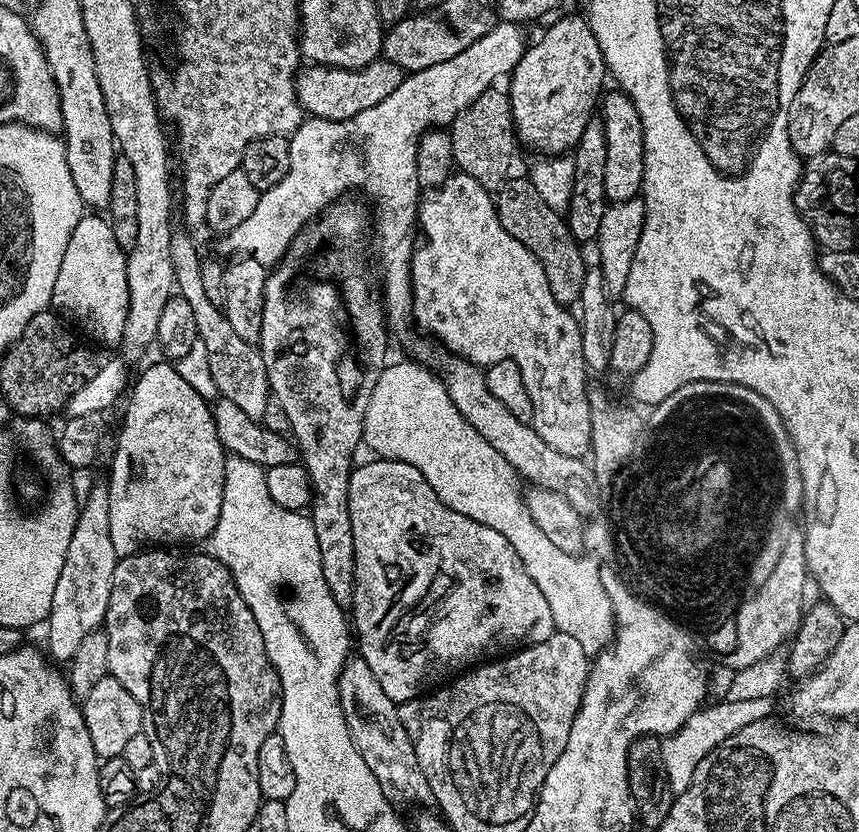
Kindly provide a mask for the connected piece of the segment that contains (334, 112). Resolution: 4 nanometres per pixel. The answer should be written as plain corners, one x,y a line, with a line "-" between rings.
385,58
372,60
365,67
358,69
308,64
297,73
296,98
301,109
311,117
342,121
376,106
389,97
402,84
405,75
406,71
401,66

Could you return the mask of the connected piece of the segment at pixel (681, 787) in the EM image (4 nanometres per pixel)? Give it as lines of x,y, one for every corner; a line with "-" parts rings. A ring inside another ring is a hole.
773,697
747,699
746,702
734,702
721,699
719,702
708,702
699,708
673,736
663,737
662,762
666,762
666,778
670,782
673,793
684,792
690,786
690,778
694,778
694,770
698,770
698,762
706,758
719,744
726,742
742,726
750,726
750,722
769,719
773,715
775,701

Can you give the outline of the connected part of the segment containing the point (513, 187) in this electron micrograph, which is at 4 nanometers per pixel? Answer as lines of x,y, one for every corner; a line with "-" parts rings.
509,178
504,181
501,188
495,193
496,213
506,230
526,250
530,250
538,258
542,270
546,270
546,282
550,282
550,294
560,304
572,306
579,301
582,294
583,280
586,271
584,256
580,253
581,245
572,237
568,228
567,219
561,213
550,210
538,190
534,190
531,179
516,180

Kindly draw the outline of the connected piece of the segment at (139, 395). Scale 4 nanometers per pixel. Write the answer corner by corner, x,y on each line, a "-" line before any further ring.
171,363
152,364
140,377
135,377
130,391
127,393
128,409
124,412
124,421
120,424
120,437
116,440
116,453
112,456
112,469
108,472
106,487
110,498
110,542
114,542
117,557
133,556
135,552
147,549
149,546
196,546
207,541
212,535
214,526
218,526
222,494
224,493
224,462
226,453
218,438
218,430
212,421
212,410
209,401
204,400
190,382
182,379
182,374

